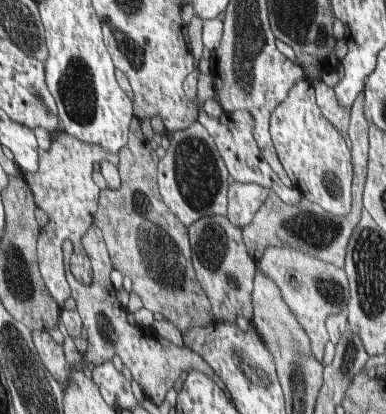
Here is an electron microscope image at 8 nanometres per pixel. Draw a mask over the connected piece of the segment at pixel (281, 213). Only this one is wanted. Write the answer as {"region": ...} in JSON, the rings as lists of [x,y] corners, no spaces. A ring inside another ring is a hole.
{"region":[[[354,173],[352,181],[352,207],[348,215],[340,216],[326,212],[320,205],[302,197],[296,205],[288,205],[278,195],[270,194],[250,224],[241,227],[244,244],[252,258],[258,262],[268,246],[294,246],[301,254],[324,260],[337,268],[345,266],[346,245],[352,230],[360,221],[363,209],[363,192],[367,173]]]}

